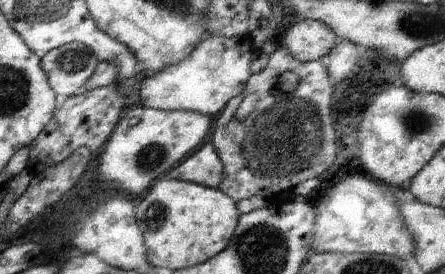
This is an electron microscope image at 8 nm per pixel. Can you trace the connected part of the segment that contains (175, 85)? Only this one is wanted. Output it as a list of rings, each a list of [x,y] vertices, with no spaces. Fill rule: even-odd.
[[[209,33],[186,60],[162,68],[152,78],[142,77],[138,104],[154,110],[198,112],[215,118],[229,100],[244,92],[252,76],[251,64],[256,55],[248,33],[234,37]]]

